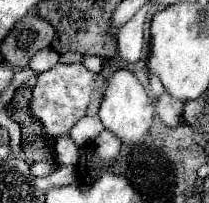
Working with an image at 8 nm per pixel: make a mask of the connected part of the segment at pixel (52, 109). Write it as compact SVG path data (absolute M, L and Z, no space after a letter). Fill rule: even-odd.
M57 63L53 69L37 77L37 85L31 97L31 111L35 117L39 117L49 137L59 137L69 133L69 129L83 117L91 101L93 87L95 87L95 79L81 63L75 63L75 65Z

